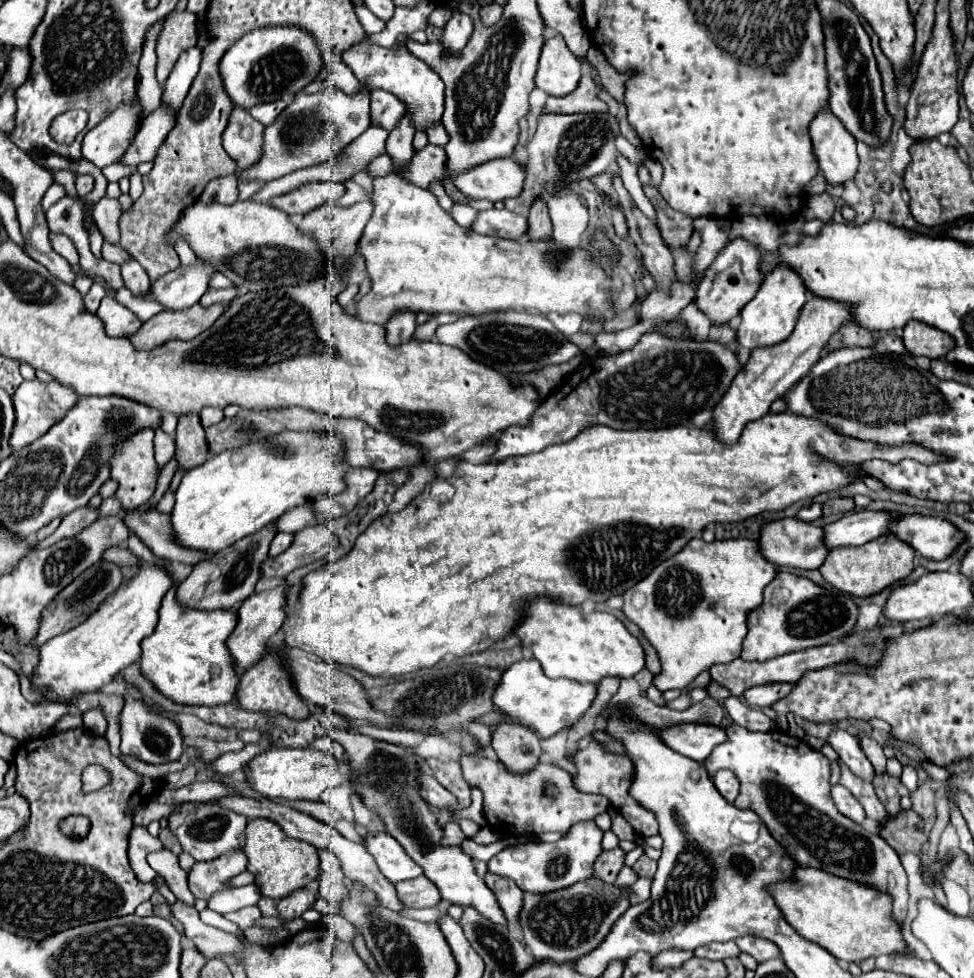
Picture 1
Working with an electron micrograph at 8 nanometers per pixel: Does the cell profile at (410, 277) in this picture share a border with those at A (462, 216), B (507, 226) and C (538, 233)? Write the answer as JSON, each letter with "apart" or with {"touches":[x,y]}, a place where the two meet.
{"A":{"touches":[456,221]},"B":{"touches":[493,235]},"C":{"touches":[539,239]}}

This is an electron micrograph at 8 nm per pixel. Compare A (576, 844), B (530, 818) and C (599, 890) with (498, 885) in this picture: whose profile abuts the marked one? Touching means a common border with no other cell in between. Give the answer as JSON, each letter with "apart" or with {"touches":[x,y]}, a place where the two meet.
{"A":{"touches":[508,878]},"B":"apart","C":{"touches":[520,910]}}

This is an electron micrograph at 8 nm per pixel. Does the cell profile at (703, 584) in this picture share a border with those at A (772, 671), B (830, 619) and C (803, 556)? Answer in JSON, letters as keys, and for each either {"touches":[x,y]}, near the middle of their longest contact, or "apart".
{"A":{"touches":[724,662]},"B":{"touches":[753,609]},"C":{"touches":[765,557]}}

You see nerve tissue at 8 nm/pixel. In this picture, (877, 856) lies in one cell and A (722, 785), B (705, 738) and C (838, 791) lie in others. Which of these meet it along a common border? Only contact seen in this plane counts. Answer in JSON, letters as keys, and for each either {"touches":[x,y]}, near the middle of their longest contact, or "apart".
{"A":{"touches":[736,779]},"B":{"touches":[717,745]},"C":{"touches":[841,811]}}

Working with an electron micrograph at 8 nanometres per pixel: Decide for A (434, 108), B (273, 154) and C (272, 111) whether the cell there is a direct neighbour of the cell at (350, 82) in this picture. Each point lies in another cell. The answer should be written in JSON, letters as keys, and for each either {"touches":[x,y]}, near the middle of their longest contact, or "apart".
{"A":{"touches":[352,72]},"B":{"touches":[346,92]},"C":"apart"}

